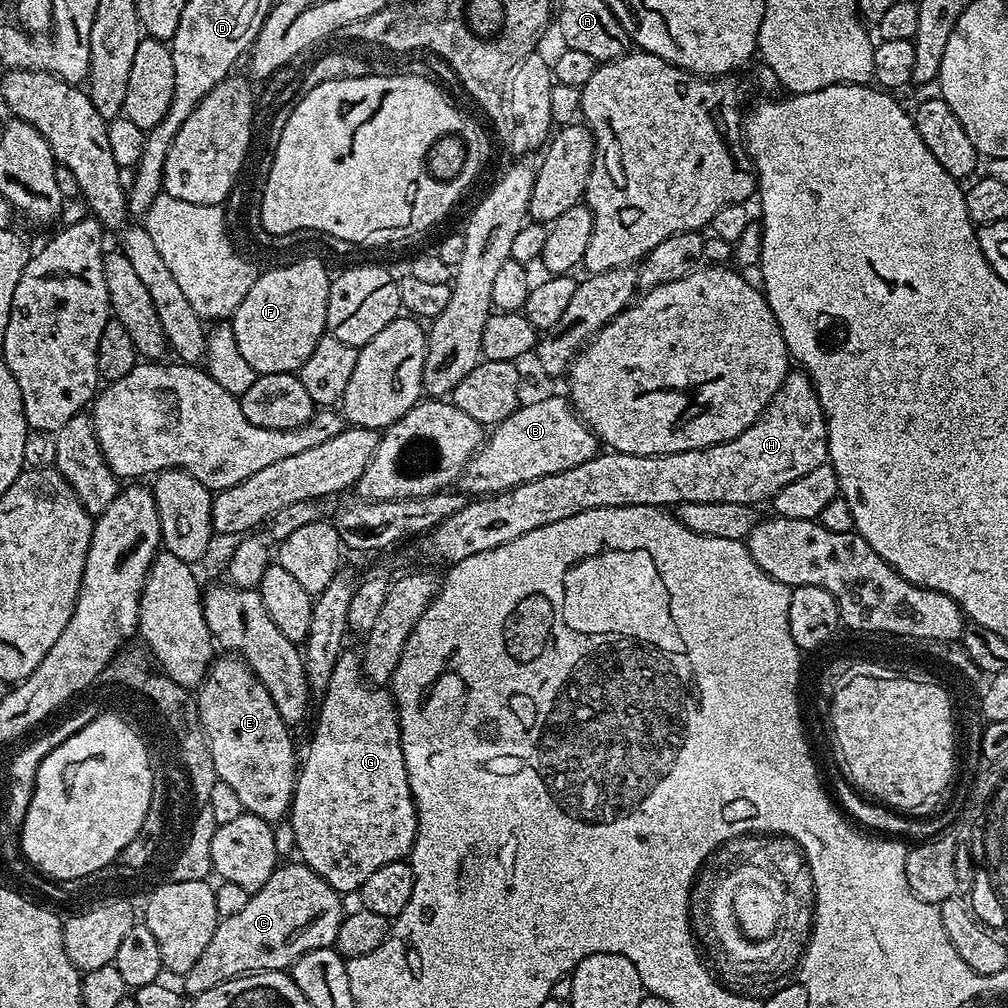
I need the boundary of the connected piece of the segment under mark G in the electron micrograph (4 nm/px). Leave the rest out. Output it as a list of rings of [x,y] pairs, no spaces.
[[[341,651],[334,670],[330,674],[330,682],[322,694],[324,700],[320,704],[320,717],[316,720],[316,729],[312,732],[312,741],[308,744],[308,753],[298,768],[296,777],[296,790],[292,794],[292,806],[290,809],[290,823],[296,835],[295,851],[300,852],[299,859],[308,867],[315,870],[323,880],[336,892],[347,894],[355,893],[382,866],[386,866],[395,860],[404,860],[411,853],[412,843],[416,837],[416,804],[412,800],[412,791],[406,774],[406,764],[402,758],[400,746],[400,723],[396,717],[396,702],[392,698],[391,691],[387,687],[377,686],[365,679],[364,671],[360,669],[360,657],[355,651]]]

